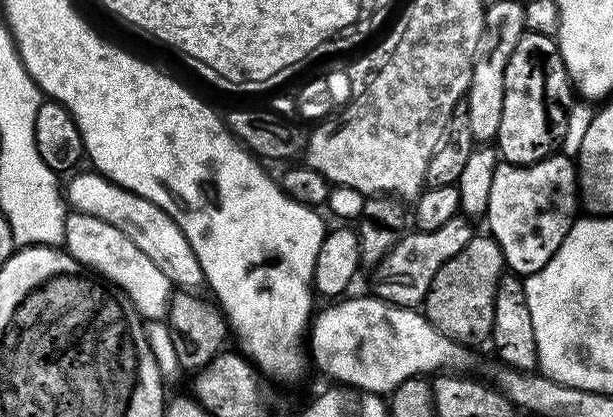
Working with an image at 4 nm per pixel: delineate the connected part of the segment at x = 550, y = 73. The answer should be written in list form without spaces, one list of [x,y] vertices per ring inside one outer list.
[[[525,31],[524,37],[514,46],[510,62],[506,62],[504,75],[504,97],[502,98],[502,122],[498,122],[495,147],[505,164],[533,164],[553,155],[561,147],[561,140],[567,130],[567,120],[573,107],[574,85],[568,79],[568,71],[560,53],[559,43],[551,36]]]

